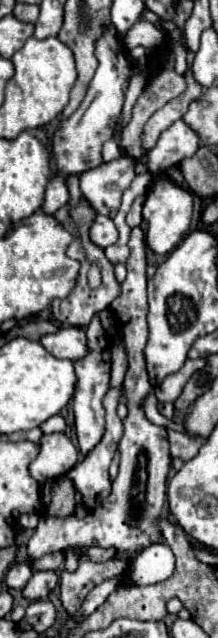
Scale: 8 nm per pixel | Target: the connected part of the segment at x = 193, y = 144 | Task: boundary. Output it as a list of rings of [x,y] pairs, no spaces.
[[[173,122],[157,140],[155,148],[149,150],[145,164],[149,172],[167,170],[177,166],[183,158],[191,158],[199,148],[199,136],[183,122]]]

